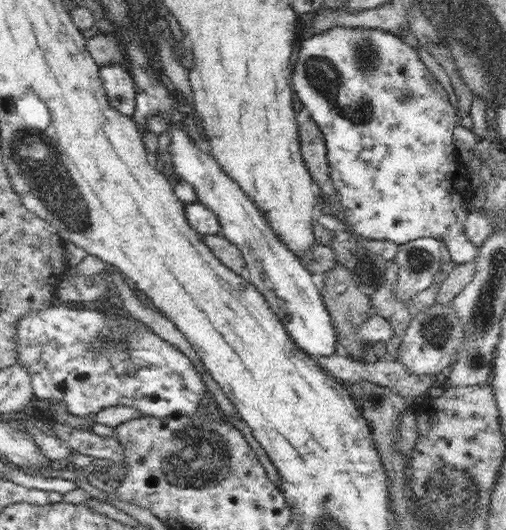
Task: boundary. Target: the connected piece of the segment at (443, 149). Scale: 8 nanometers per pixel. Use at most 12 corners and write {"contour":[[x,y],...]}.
{"contour":[[399,36],[299,46],[351,236],[435,238],[457,266],[473,180],[457,112]]}

